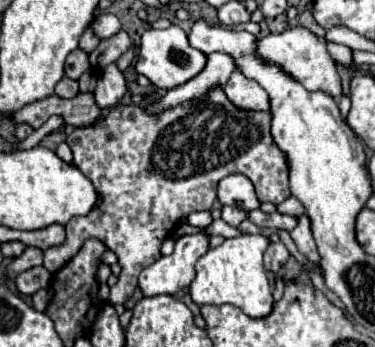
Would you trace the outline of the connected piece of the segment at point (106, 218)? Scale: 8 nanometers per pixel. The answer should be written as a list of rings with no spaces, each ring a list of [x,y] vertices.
[[[213,86],[203,98],[187,100],[179,106],[161,110],[151,114],[143,106],[115,106],[101,124],[75,128],[67,136],[67,144],[73,152],[73,164],[93,182],[97,194],[101,196],[101,204],[91,210],[87,216],[75,216],[65,226],[67,240],[59,248],[45,250],[43,266],[53,274],[57,272],[85,242],[85,238],[99,238],[119,256],[121,276],[119,282],[109,292],[109,304],[125,304],[135,288],[137,278],[143,268],[161,258],[159,248],[161,242],[169,236],[175,220],[195,212],[195,210],[211,210],[217,198],[217,184],[221,178],[229,174],[245,174],[257,192],[259,202],[271,202],[279,206],[283,200],[291,196],[289,192],[289,162],[287,154],[273,142],[271,136],[271,112],[257,110],[241,110],[235,106],[223,92],[223,86]]]

